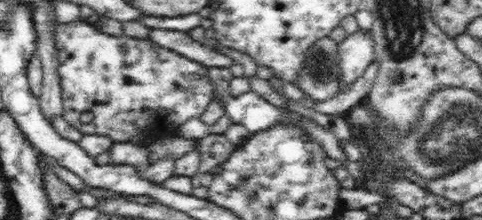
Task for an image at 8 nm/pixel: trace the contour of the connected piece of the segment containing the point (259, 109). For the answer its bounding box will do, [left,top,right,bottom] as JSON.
[221,90,297,134]

